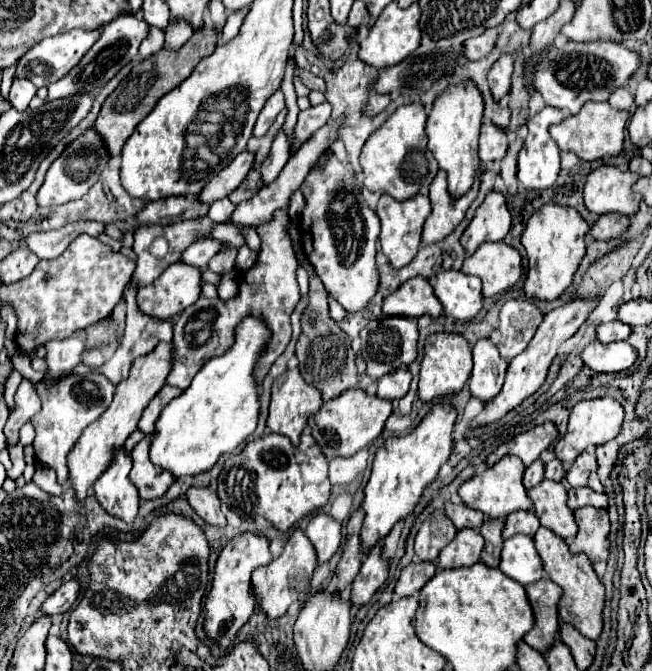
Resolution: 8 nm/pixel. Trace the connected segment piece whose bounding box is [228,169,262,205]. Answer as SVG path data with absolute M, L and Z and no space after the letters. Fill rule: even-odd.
M252 169L252 171L248 173L248 177L240 183L240 187L234 189L234 191L228 195L228 199L238 205L238 203L254 197L254 193L258 193L258 189L262 189L262 177L260 177L260 173L258 173L256 169Z

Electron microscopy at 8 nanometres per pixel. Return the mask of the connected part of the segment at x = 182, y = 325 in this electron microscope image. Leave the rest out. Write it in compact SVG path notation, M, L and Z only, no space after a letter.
M278 211L274 215L274 221L266 223L266 225L258 225L256 231L260 235L260 255L254 267L250 267L248 271L242 273L242 277L238 281L238 295L222 301L222 299L208 299L208 297L200 297L194 305L190 305L188 309L184 309L182 313L178 313L178 317L172 317L172 325L174 325L174 367L168 375L168 385L180 387L180 389L188 389L190 387L190 379L194 379L194 375L202 369L202 365L214 357L214 355L222 355L232 339L234 339L234 327L248 315L248 313L258 313L258 317L262 317L270 331L272 331L272 339L270 339L270 347L266 349L266 353L262 353L260 365L256 369L256 381L262 383L264 375L268 373L270 365L276 361L276 357L286 349L288 341L290 341L290 315L300 299L300 289L296 283L296 255L292 251L292 243L290 243L290 235L288 235L288 211Z

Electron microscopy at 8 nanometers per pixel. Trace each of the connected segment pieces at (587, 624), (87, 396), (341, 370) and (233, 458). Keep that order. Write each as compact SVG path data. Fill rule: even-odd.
M540 527L534 535L536 551L542 559L546 575L562 587L562 597L558 601L558 615L562 621L576 627L584 637L598 639L602 631L602 609L604 609L604 585L592 569L592 563L584 555L572 555L562 537L550 533L550 529Z
M68 375L60 379L58 383L36 385L34 389L42 401L42 409L30 419L30 423L36 429L36 439L34 439L36 459L52 467L58 475L58 483L66 485L68 483L68 465L66 465L68 453L72 451L82 431L110 407L116 387L102 375L84 375L84 377Z
M310 279L310 307L318 315L318 325L304 325L302 335L296 345L296 357L300 361L300 373L306 383L314 385L322 391L322 399L330 401L344 393L346 389L356 387L358 371L356 371L356 357L348 357L350 339L348 335L330 319L326 291L320 279Z
M306 429L302 433L300 445L294 447L288 437L284 435L262 435L256 441L250 441L240 453L230 455L220 471L218 477L218 497L222 503L226 503L232 511L236 511L240 517L254 517L262 515L266 517L278 531L288 531L298 519L310 515L312 511L324 507L330 499L330 481L328 481L328 461L322 449L318 449L318 443L314 441L312 433Z

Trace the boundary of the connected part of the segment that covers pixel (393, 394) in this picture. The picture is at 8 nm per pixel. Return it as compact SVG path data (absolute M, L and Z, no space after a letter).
M404 367L396 369L394 373L386 373L384 377L378 379L378 397L388 401L402 399L410 389L410 381L412 381L412 375Z

